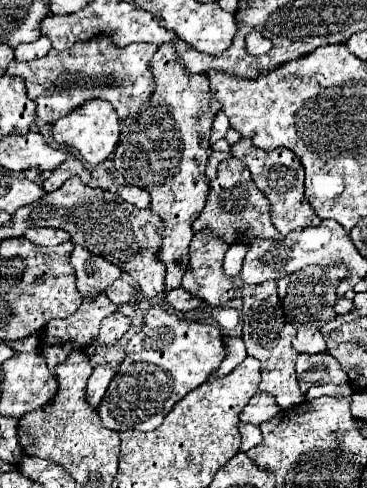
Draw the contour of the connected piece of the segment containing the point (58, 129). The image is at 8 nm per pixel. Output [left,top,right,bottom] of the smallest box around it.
[52,100,120,164]

